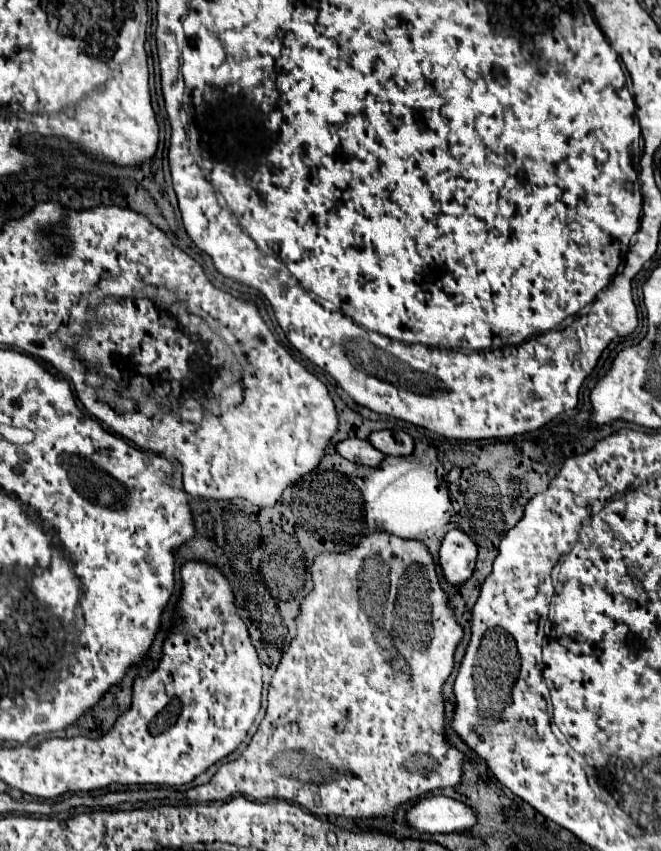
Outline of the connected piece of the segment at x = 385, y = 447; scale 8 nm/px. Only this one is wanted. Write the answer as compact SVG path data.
M372 431L368 441L384 455L410 455L414 451L414 441L404 431Z

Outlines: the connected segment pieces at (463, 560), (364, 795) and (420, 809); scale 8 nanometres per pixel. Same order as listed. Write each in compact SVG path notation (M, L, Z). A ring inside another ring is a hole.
M450 531L438 551L438 565L450 585L462 585L470 579L476 563L476 543L462 531Z
M378 531L374 535L362 537L362 541L350 551L318 555L316 563L312 565L312 579L314 579L314 589L304 599L300 615L298 615L298 637L296 637L296 641L292 641L290 649L284 653L284 657L272 677L270 689L274 689L274 691L268 689L268 706L256 735L252 737L252 741L246 747L246 751L242 753L242 757L222 765L208 785L196 787L198 801L222 801L232 795L250 795L252 799L292 801L292 803L308 809L314 815L340 815L340 817L350 817L350 819L376 817L376 815L386 817L386 815L394 815L398 805L402 805L406 801L413 801L422 793L434 791L438 787L454 787L456 783L460 783L464 755L458 749L444 743L442 685L452 673L454 651L462 639L462 627L456 623L454 611L448 607L448 597L440 589L440 581L436 577L436 565L434 565L432 557L428 555L428 551L424 551L424 543L396 539L392 535L384 535L384 531ZM392 645L394 645L396 653L404 659L404 663L408 665L408 673L394 671L396 661L392 661ZM294 705L298 707L300 715L298 715L298 719L294 719L294 723L290 723L288 713Z
M424 797L404 815L404 823L420 833L454 833L468 831L476 815L464 803L450 797Z

